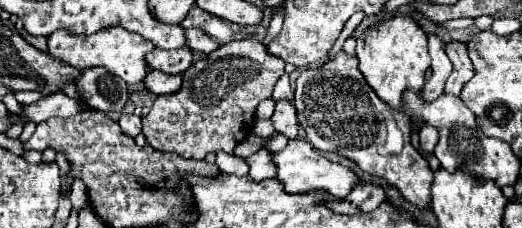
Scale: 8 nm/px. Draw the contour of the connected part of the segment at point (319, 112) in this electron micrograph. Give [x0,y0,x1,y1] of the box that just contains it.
[294,52,432,208]

